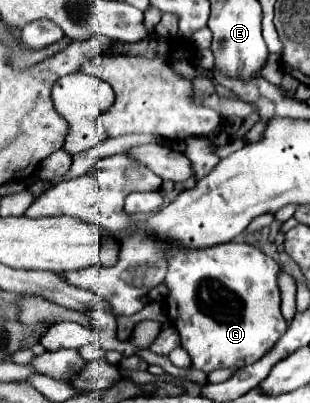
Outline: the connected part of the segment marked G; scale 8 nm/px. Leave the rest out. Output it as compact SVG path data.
M224 242L220 246L188 250L170 246L166 248L166 318L176 326L182 348L192 358L192 368L212 372L216 368L242 368L260 360L274 342L284 334L286 320L280 312L280 290L276 284L280 266L258 248L246 242Z

